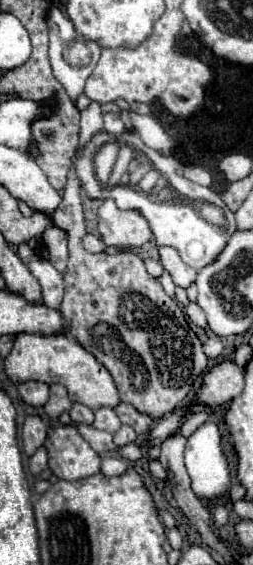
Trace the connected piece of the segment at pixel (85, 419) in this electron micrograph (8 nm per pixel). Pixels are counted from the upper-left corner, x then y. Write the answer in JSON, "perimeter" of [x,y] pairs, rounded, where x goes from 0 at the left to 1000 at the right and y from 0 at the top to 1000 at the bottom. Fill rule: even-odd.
{"perimeter":[[[296,713],[296,717],[289,717],[289,724],[281,724],[273,731],[281,731],[289,749],[344,749],[344,752],[360,752],[360,749],[368,749],[368,742],[375,742],[368,727],[360,727],[352,720],[320,717],[320,713]]]}

